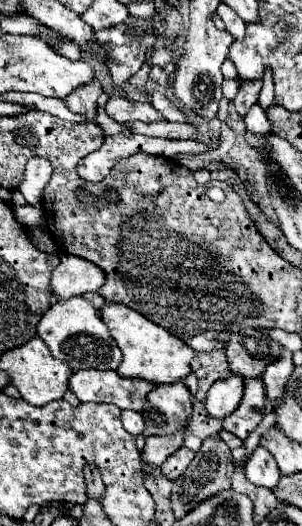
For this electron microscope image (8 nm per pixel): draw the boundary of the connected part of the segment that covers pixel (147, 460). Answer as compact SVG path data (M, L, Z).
M174 434L174 438L166 438L166 436L150 436L150 438L146 438L144 450L142 450L144 464L148 464L150 468L160 470L164 460L182 446L184 436L186 434Z

